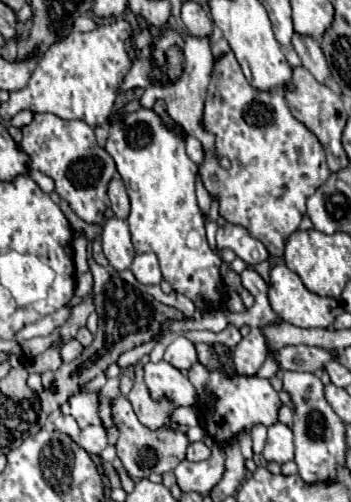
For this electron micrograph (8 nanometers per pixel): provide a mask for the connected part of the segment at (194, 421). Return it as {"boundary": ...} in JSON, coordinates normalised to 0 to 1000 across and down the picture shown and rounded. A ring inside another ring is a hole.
{"boundary":[[[504,813],[487,825],[487,837],[510,849],[567,849],[567,825],[556,813]]]}

